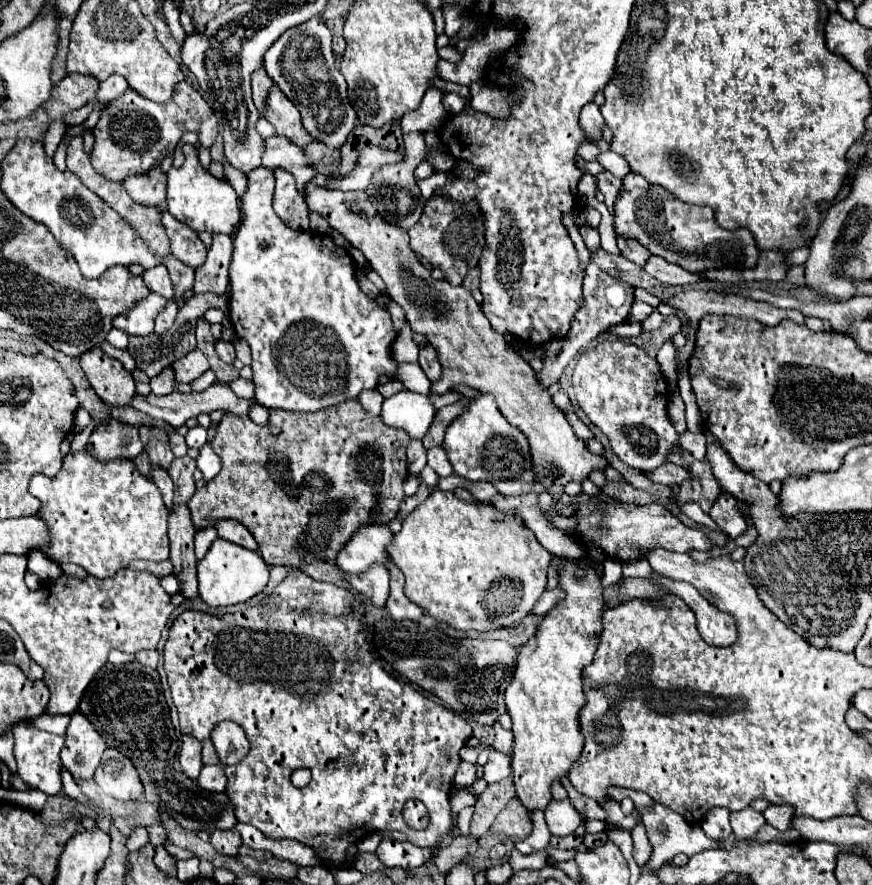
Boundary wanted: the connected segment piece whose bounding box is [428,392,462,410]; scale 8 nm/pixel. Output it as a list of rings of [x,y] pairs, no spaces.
[[[430,392],[428,396],[430,396],[430,400],[432,400],[432,404],[434,404],[436,410],[440,410],[440,408],[444,408],[444,406],[448,406],[448,404],[452,404],[452,402],[456,402],[456,400],[462,398],[458,392],[446,392],[446,394],[432,394]]]

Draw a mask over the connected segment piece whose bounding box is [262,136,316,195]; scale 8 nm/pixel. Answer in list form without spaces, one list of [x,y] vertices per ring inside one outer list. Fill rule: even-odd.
[[[270,136],[264,138],[264,154],[262,154],[262,166],[273,171],[280,167],[296,178],[296,188],[300,195],[310,178],[316,174],[314,168],[306,164],[306,158],[302,154],[302,148],[294,146],[282,136]]]

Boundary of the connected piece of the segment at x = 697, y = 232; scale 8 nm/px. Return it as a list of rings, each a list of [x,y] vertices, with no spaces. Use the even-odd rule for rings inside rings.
[[[628,174],[628,178],[624,178],[624,188],[614,206],[614,226],[618,236],[642,242],[652,254],[680,264],[688,272],[708,268],[754,268],[758,260],[758,246],[750,230],[726,230],[718,226],[710,206],[694,206],[672,198],[666,188],[646,182],[640,174]]]

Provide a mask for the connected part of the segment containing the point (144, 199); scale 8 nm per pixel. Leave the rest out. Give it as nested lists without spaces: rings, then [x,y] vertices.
[[[160,164],[146,174],[136,174],[126,178],[124,188],[140,204],[146,204],[146,206],[166,204],[166,172],[162,172]]]

